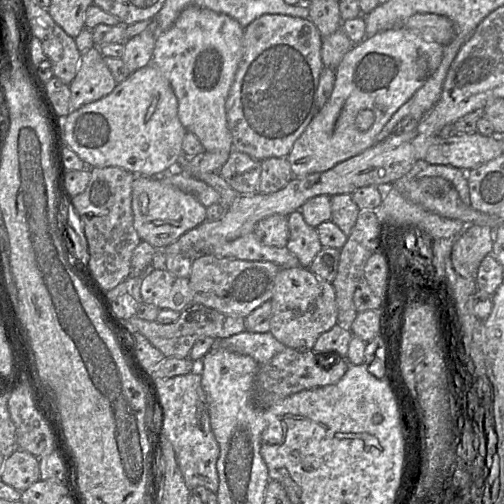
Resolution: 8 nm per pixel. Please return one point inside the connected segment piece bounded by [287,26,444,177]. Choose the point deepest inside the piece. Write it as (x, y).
(381, 73)

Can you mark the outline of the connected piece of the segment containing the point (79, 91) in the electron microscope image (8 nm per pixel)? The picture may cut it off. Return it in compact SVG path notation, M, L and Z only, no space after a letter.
M99 47L90 48L82 53L77 73L69 84L71 110L107 96L116 85Z

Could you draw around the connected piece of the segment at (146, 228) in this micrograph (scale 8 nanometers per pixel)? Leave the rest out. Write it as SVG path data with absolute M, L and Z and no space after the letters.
M135 176L131 207L134 228L140 239L157 249L174 243L186 232L207 221L207 207L197 198L158 177Z

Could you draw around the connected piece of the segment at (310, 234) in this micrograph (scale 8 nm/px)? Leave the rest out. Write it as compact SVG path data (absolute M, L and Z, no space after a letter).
M301 210L292 212L287 218L290 235L286 247L298 258L301 267L310 268L323 248L317 229L305 221Z

